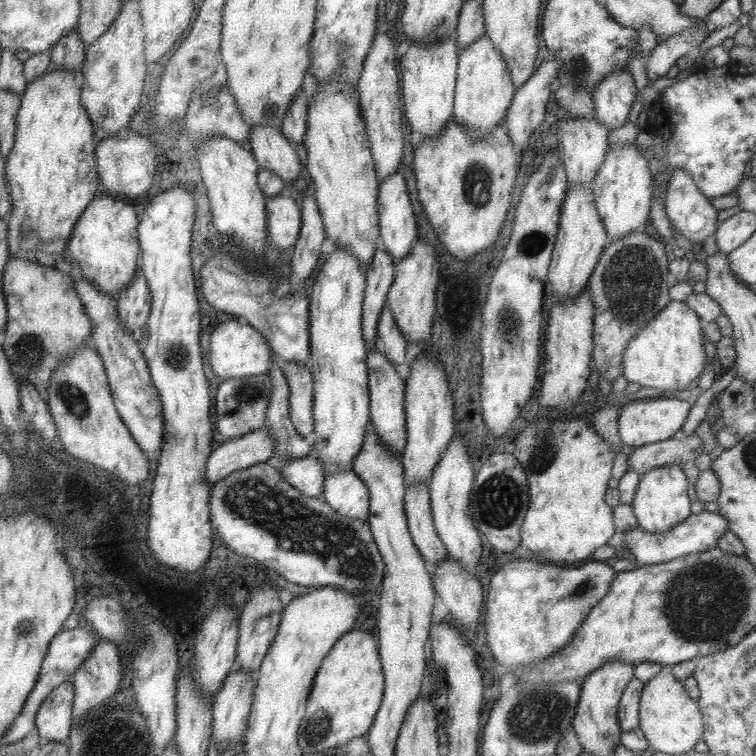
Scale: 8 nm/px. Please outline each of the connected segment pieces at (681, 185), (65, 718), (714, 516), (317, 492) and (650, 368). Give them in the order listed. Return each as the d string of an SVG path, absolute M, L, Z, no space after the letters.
M674 170L672 178L667 181L665 188L665 209L671 224L696 247L702 246L708 236L718 228L718 212L710 199L700 192L698 185L686 174L686 170Z
M72 680L64 681L41 702L35 726L43 741L67 742L73 718L75 688Z
M705 510L700 512L700 514L691 515L678 526L670 529L670 532L660 534L660 536L654 536L650 532L646 532L639 525L636 528L628 529L623 546L636 556L636 560L640 564L658 564L684 555L706 552L710 548L718 547L718 540L726 534L726 529L728 529L728 521L726 521L724 516L718 512Z
M314 455L291 458L277 465L281 475L306 496L320 497L326 470Z
M672 299L667 305L629 340L622 355L622 375L630 382L667 390L666 395L673 395L698 382L706 365L705 339L698 314L684 301Z

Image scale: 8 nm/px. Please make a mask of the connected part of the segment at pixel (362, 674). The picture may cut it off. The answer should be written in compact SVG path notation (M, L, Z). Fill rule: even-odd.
M360 630L341 636L319 666L307 698L297 738L302 752L334 749L352 738L366 735L382 704L384 687L378 640Z

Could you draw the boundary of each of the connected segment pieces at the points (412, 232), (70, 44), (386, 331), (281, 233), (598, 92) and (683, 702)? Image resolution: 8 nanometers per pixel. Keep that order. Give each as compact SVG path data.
M394 172L379 183L377 201L381 244L398 262L409 253L418 236L416 216L404 176Z
M74 30L66 38L62 38L58 44L52 46L52 50L49 52L52 68L78 73L82 69L86 53L87 46Z
M384 306L384 310L378 319L377 338L381 350L398 368L406 358L407 342L404 335L399 329L390 308Z
M287 192L267 197L267 233L270 243L277 253L295 246L298 240L302 217L296 200Z
M627 68L614 70L597 87L594 90L594 117L610 132L628 121L628 114L637 100L638 88Z
M663 665L663 669L650 681L645 682L639 702L639 729L648 739L649 749L654 753L682 754L694 750L694 745L703 740L704 721L697 700L694 700L671 672L673 665Z

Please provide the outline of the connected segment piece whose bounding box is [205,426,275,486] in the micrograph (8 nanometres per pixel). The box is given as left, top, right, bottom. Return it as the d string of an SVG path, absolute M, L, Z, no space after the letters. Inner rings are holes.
M266 426L226 440L208 456L206 480L214 486L234 471L271 460L274 451L275 438Z

